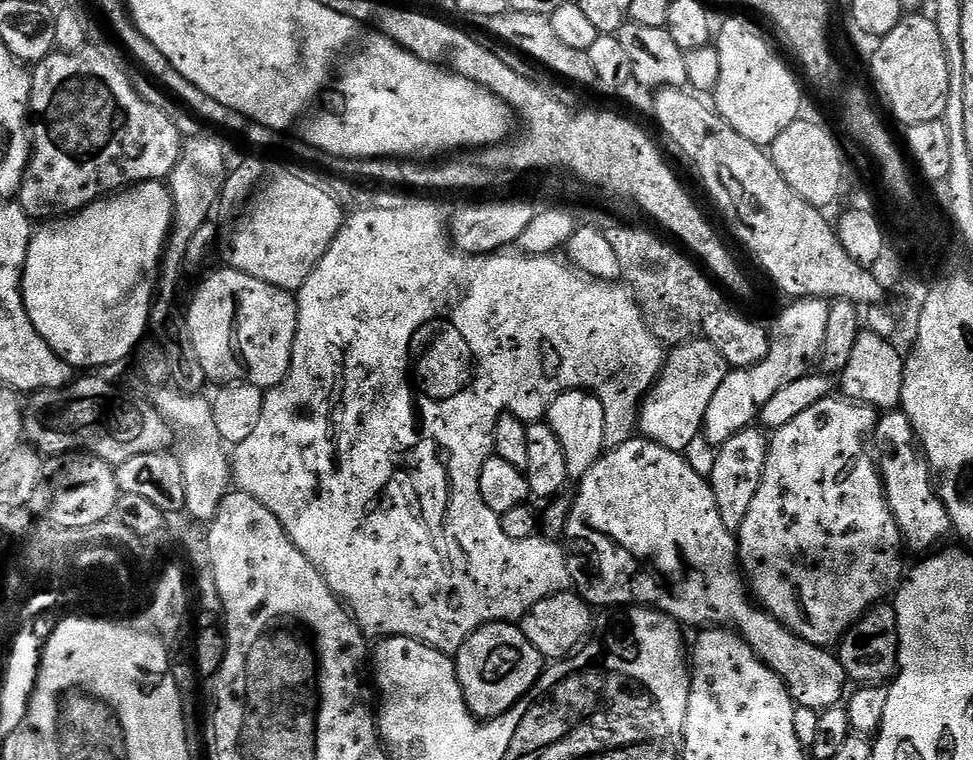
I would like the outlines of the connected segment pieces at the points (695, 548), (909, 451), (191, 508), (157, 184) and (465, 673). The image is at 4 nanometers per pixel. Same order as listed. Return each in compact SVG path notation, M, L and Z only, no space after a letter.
M647 438L636 439L625 439L613 452L612 449L605 451L598 463L579 477L580 489L564 532L568 539L568 569L575 591L593 606L616 608L624 604L657 608L689 629L731 626L743 636L762 663L778 673L799 707L813 708L818 713L837 707L844 696L844 687L850 684L839 655L795 636L754 602L742 571L737 537L722 520L711 483L700 477L687 455L666 450L666 446Z
M892 410L879 417L874 433L874 444L880 447L880 456L878 452L878 467L880 475L884 478L884 490L888 495L888 505L891 507L894 518L900 527L900 535L903 543L908 544L916 552L927 553L935 549L940 539L947 532L953 531L952 519L948 517L946 506L941 502L937 489L934 487L933 477L930 475L930 469L926 463L925 457L921 455L917 448L917 436L913 431L912 425L908 422L908 417L903 411Z
M172 386L159 389L155 395L157 410L166 417L179 437L180 434L183 437L180 459L185 476L185 511L193 519L209 523L215 519L221 502L232 486L228 448L214 423L211 399L201 393L184 393Z
M145 180L142 184L131 185L111 196L103 197L88 204L80 211L65 215L63 218L53 218L41 223L33 231L32 241L26 254L26 266L24 267L24 305L26 314L30 314L30 322L34 322L34 330L46 338L46 342L59 356L71 364L73 369L88 368L84 370L96 370L92 368L104 368L107 364L116 364L124 360L128 355L139 349L146 333L150 328L150 317L154 303L154 289L158 284L160 262L164 254L164 245L168 242L168 233L172 230L172 196L168 192L167 183L158 180Z
M512 622L487 624L473 634L469 640L455 653L456 681L464 691L464 701L472 715L485 721L494 720L504 712L509 712L534 685L540 681L542 657L526 638L523 627Z

